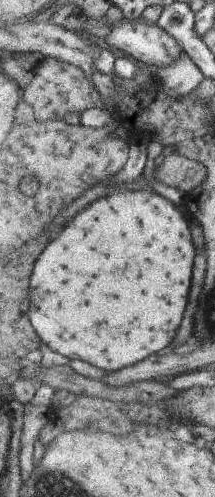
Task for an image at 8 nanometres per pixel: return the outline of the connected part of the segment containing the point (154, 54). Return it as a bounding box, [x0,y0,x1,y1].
[93,20,186,74]

